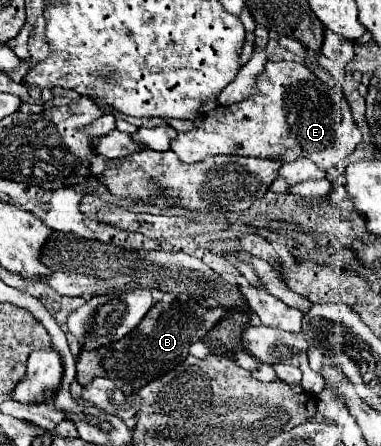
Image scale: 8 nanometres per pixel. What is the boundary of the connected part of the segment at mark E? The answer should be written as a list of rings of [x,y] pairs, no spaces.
[[[268,62],[264,74],[258,76],[258,90],[254,96],[238,104],[220,106],[196,128],[178,132],[170,148],[188,164],[218,154],[256,158],[284,156],[284,162],[306,156],[318,164],[320,170],[328,170],[342,162],[360,140],[362,134],[352,118],[350,104],[340,92],[332,90],[300,62]]]

